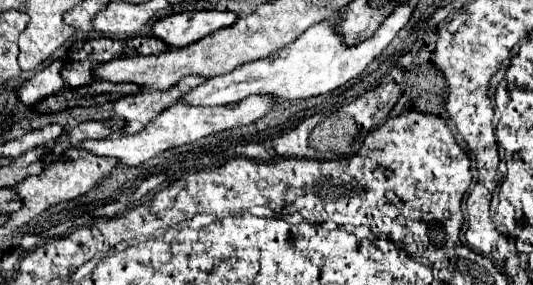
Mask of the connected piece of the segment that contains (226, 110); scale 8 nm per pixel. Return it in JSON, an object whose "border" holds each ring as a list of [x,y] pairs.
{"border":[[[254,95],[254,97],[246,97],[246,101],[238,101],[234,105],[222,106],[194,106],[186,105],[186,103],[174,103],[172,107],[168,107],[162,115],[158,115],[146,129],[142,129],[140,133],[134,135],[116,135],[116,137],[108,137],[102,141],[82,141],[80,147],[94,153],[94,155],[102,155],[102,157],[114,157],[118,159],[120,165],[140,165],[172,147],[180,147],[186,143],[194,143],[206,135],[224,131],[224,129],[232,129],[232,127],[242,127],[242,125],[250,125],[254,121],[258,121],[260,117],[264,117],[268,111],[272,111],[274,107],[274,97],[262,97],[262,95]]]}

